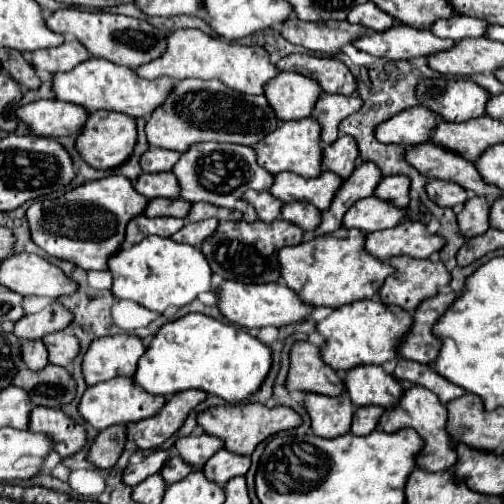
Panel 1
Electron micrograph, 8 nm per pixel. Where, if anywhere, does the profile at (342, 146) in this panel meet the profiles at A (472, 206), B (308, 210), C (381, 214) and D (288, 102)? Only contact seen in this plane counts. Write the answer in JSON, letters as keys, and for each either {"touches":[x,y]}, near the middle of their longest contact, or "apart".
{"A":"apart","B":"apart","C":"apart","D":"apart"}

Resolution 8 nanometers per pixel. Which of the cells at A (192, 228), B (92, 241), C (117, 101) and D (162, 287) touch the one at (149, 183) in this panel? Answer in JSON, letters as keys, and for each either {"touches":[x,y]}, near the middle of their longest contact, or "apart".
{"A":"apart","B":{"touches":[139,192]},"C":"apart","D":"apart"}

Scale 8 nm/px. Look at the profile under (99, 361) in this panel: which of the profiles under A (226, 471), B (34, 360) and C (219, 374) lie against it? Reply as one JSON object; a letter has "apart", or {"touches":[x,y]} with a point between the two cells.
{"A":"apart","B":"apart","C":{"touches":[139,360]}}

